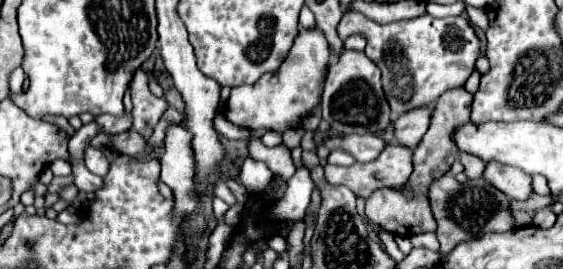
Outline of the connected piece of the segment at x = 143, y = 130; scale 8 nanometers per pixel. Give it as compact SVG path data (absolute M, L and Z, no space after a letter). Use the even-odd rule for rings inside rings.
M138 69L134 73L134 79L130 83L130 95L132 95L132 103L134 103L132 129L136 133L140 133L142 137L150 137L156 123L168 109L168 103L166 103L166 99L158 99L150 93L148 77L144 77L142 69Z

